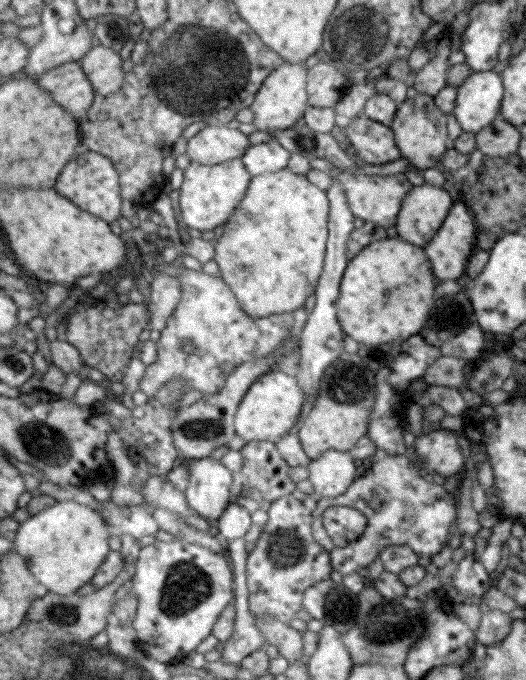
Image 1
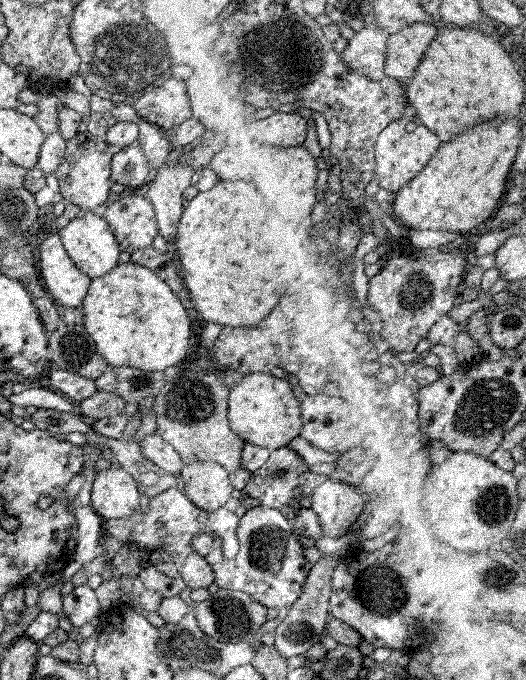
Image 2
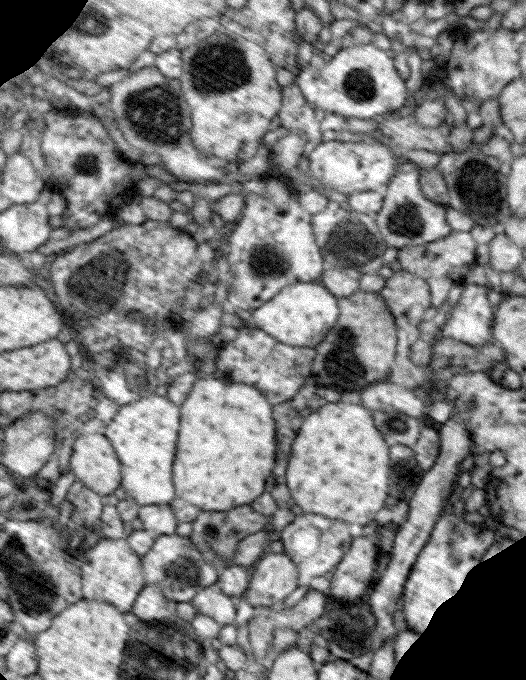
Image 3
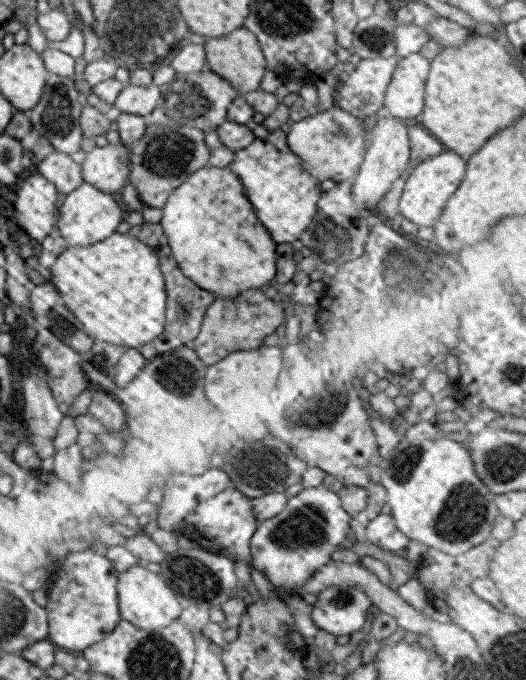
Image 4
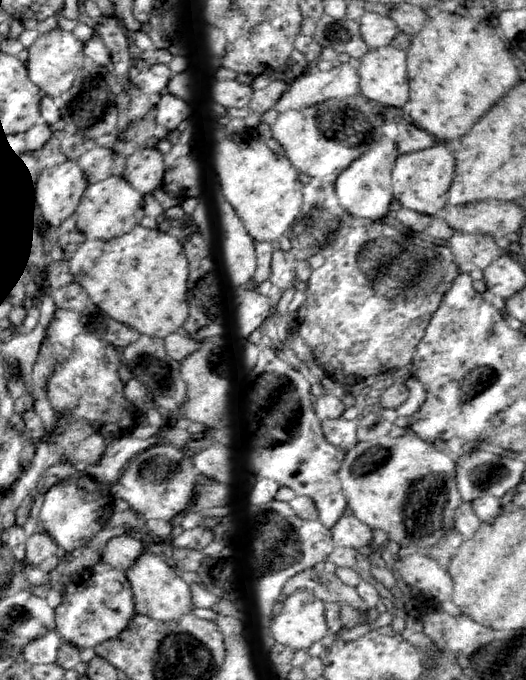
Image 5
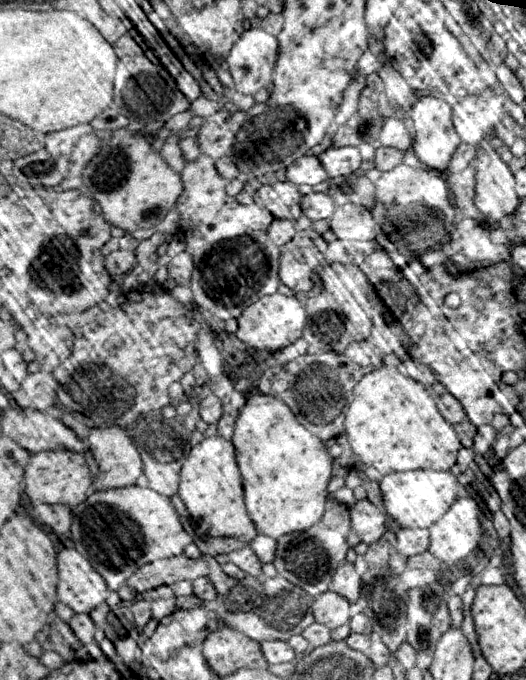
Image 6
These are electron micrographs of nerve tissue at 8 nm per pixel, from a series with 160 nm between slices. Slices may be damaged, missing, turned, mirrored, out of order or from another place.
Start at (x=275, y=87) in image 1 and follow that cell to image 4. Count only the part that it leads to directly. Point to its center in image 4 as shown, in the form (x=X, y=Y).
(x=238, y=58)

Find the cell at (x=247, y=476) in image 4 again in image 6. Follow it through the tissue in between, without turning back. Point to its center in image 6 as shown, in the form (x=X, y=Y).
(x=284, y=200)

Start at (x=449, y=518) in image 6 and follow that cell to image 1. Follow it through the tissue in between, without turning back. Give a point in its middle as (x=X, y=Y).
(x=450, y=249)

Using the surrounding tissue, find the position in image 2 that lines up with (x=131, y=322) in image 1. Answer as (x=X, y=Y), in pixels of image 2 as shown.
(x=384, y=295)

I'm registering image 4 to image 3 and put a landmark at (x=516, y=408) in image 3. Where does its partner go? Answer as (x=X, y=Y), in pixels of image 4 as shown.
(x=8, y=441)

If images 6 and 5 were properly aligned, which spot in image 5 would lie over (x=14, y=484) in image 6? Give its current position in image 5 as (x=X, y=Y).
(x=467, y=156)

